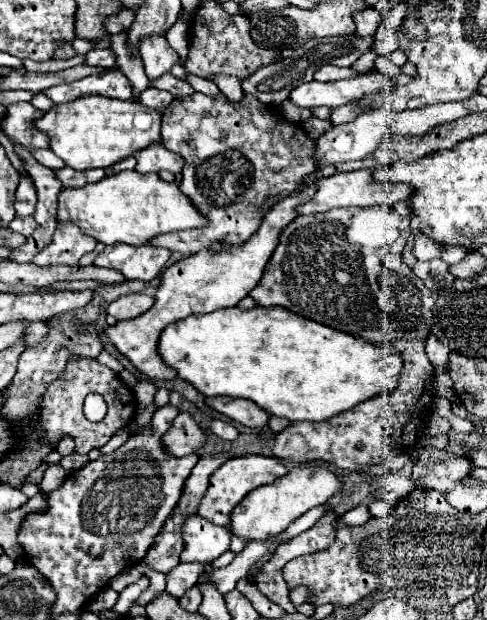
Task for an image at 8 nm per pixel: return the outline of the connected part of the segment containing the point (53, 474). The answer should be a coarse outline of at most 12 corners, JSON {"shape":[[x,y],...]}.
{"shape":[[50,464],[44,472],[40,490],[60,488],[66,476],[60,464]]}

